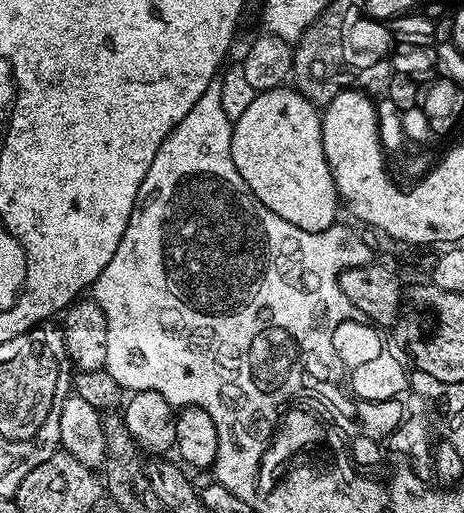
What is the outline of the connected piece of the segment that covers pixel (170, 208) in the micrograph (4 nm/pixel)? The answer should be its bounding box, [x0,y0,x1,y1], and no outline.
[92,79,371,479]

